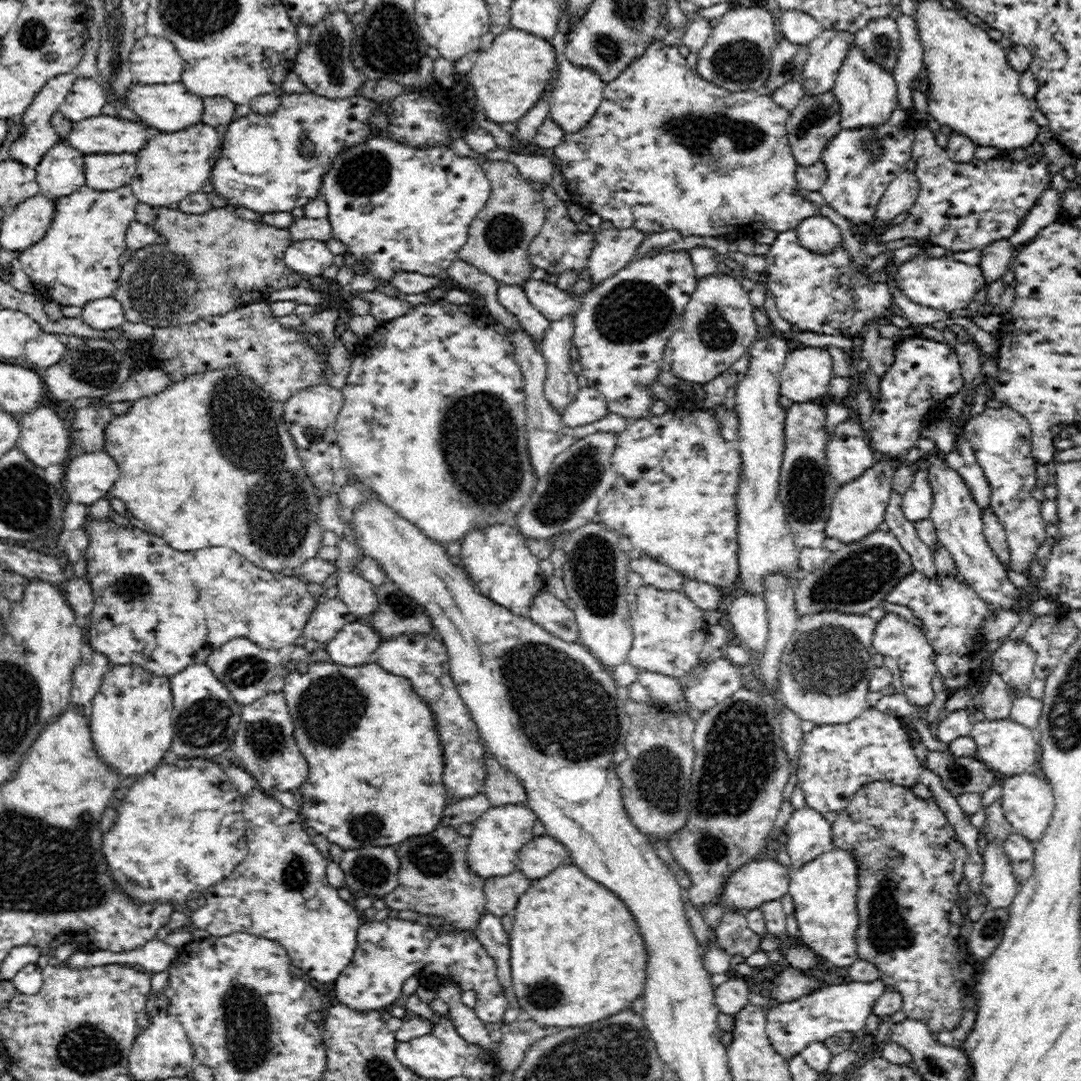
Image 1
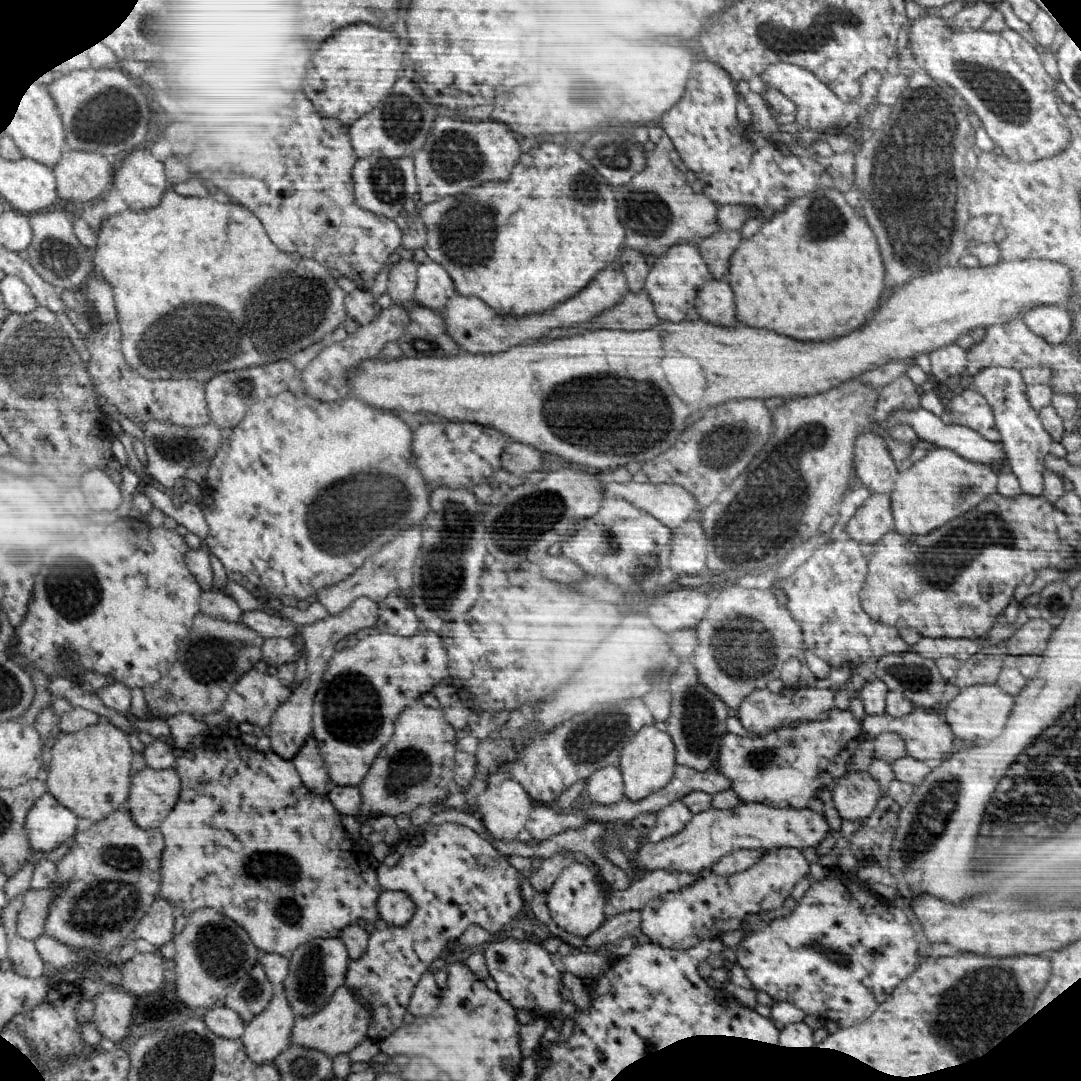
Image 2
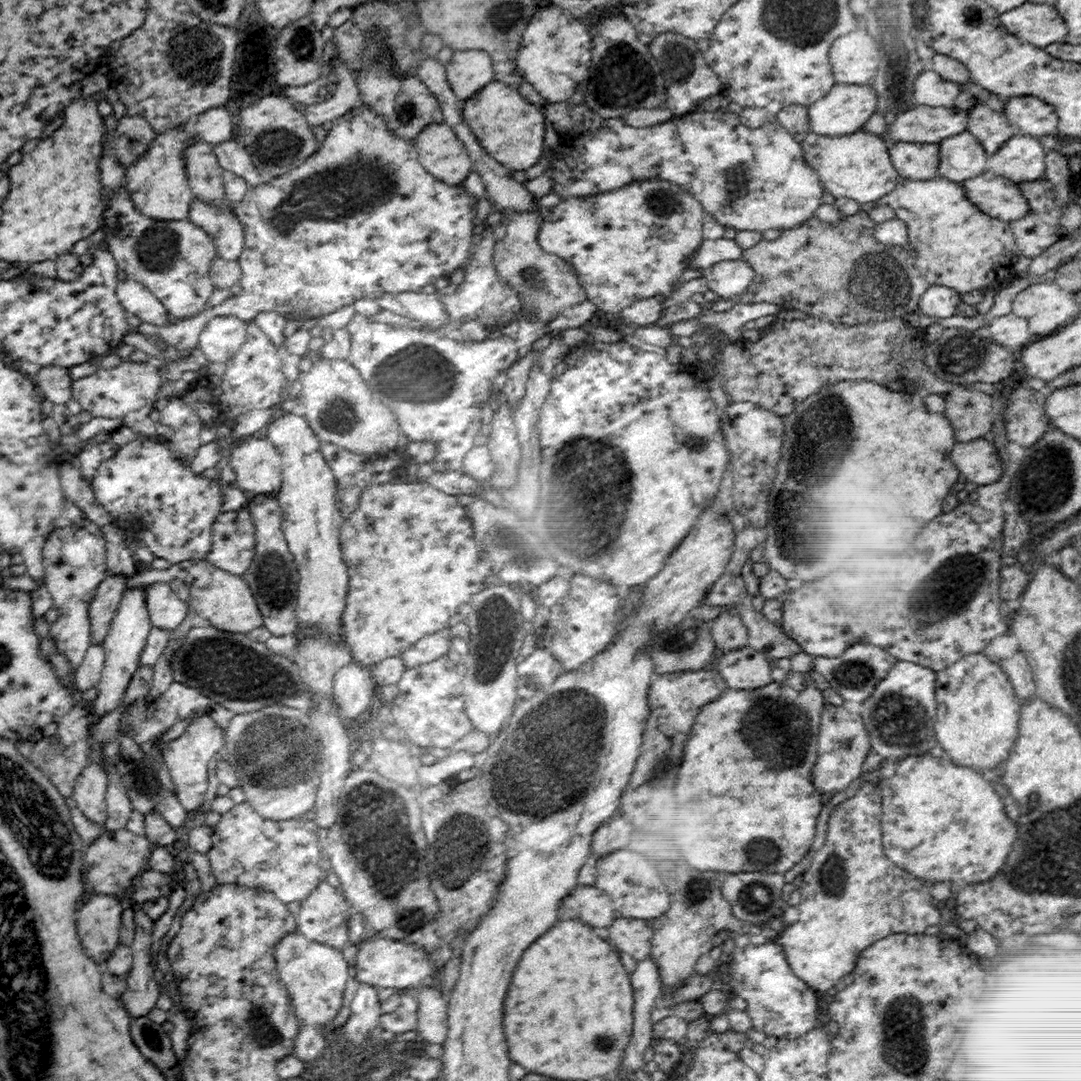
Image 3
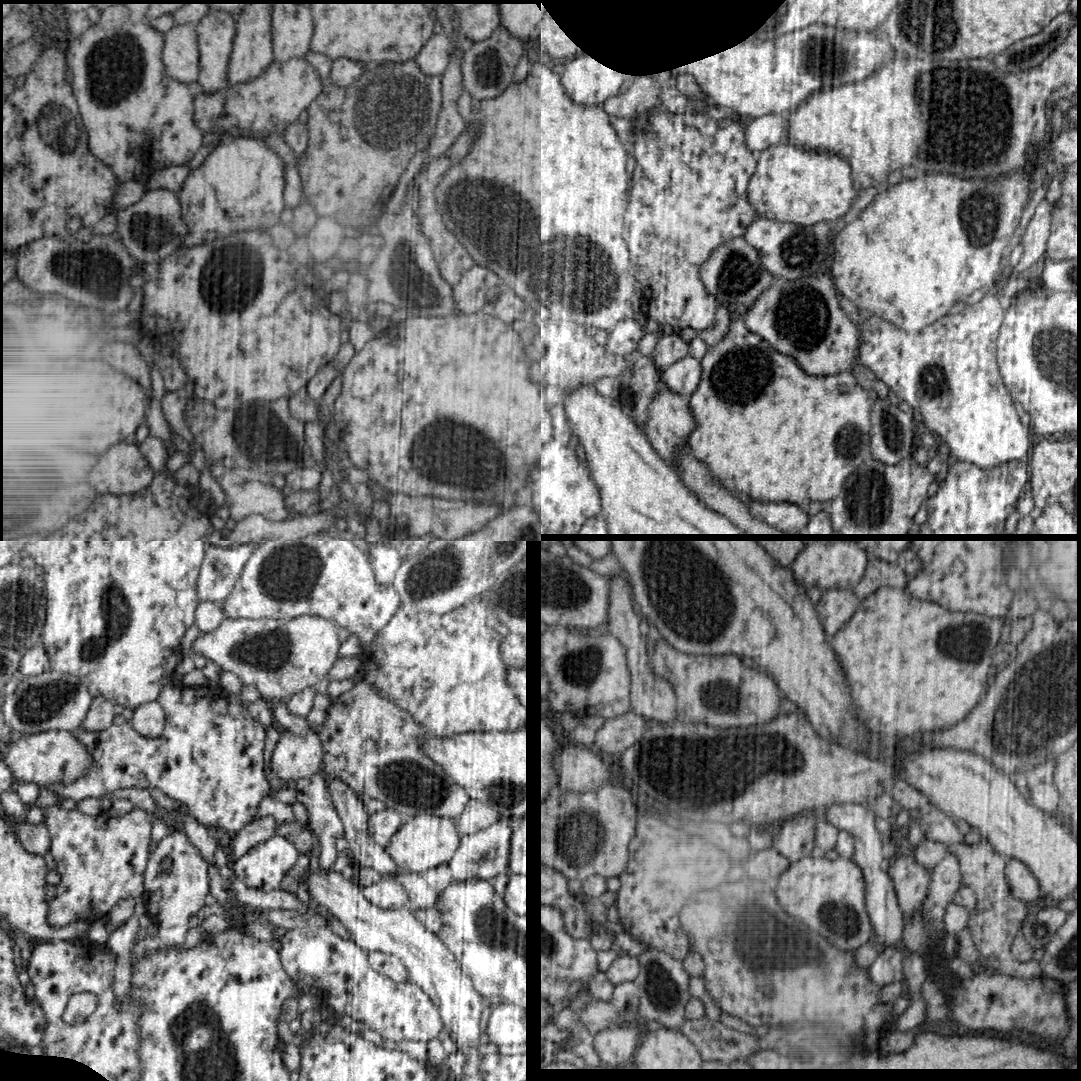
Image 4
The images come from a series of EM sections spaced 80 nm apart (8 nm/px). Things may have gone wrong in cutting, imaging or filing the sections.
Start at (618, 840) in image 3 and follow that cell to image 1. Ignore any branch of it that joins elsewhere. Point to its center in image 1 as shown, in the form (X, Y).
(502, 788)

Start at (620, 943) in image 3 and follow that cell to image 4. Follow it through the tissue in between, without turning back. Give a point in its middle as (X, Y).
(879, 572)

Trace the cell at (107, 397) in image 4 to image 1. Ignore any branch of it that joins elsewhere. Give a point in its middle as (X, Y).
(507, 79)

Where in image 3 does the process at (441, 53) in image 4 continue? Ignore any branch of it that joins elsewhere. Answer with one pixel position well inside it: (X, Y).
(940, 302)

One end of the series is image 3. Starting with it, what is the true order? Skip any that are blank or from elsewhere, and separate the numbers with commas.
3, 1, 2, 4

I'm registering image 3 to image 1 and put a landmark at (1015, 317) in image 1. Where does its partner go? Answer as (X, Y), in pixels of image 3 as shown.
(42, 439)

